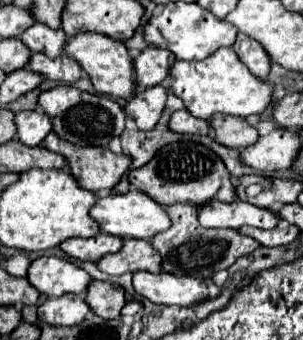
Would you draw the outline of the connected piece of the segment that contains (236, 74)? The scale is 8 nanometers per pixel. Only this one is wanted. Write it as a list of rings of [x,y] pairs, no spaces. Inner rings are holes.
[[[222,48],[200,62],[176,60],[172,64],[170,76],[174,76],[170,90],[184,100],[184,106],[196,118],[212,118],[212,114],[222,112],[230,116],[250,116],[262,114],[274,98],[274,86],[268,80],[256,78],[238,58],[232,48]]]

